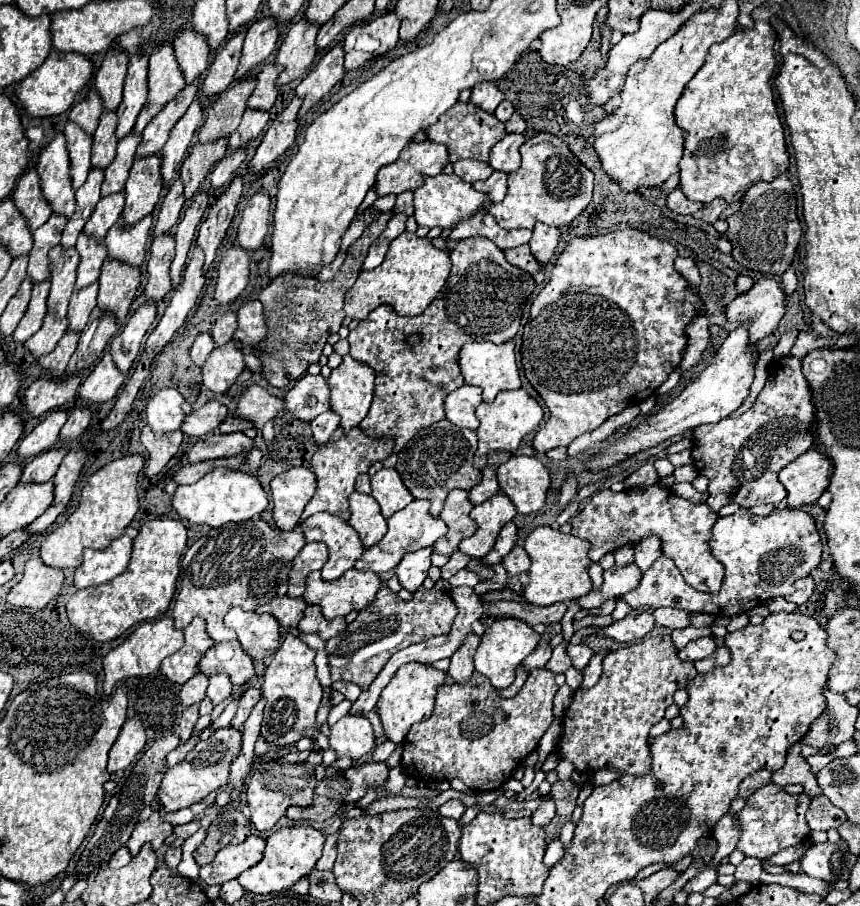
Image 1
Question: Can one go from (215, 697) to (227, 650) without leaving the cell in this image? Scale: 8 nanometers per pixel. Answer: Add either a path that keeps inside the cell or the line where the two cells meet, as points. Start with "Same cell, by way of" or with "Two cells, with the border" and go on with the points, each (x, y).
Two cells, with the border (209, 678), (212, 675), (215, 675), (216, 673), (227, 673), (230, 676), (230, 681), (232, 682), (232, 685), (234, 687)

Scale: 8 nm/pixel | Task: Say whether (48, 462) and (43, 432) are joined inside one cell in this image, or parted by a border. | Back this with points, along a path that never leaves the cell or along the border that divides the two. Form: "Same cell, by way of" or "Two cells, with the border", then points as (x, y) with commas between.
Two cells, with the border (24, 461), (31, 460), (31, 458), (36, 457), (36, 455), (41, 455), (43, 452), (55, 448), (58, 444)

